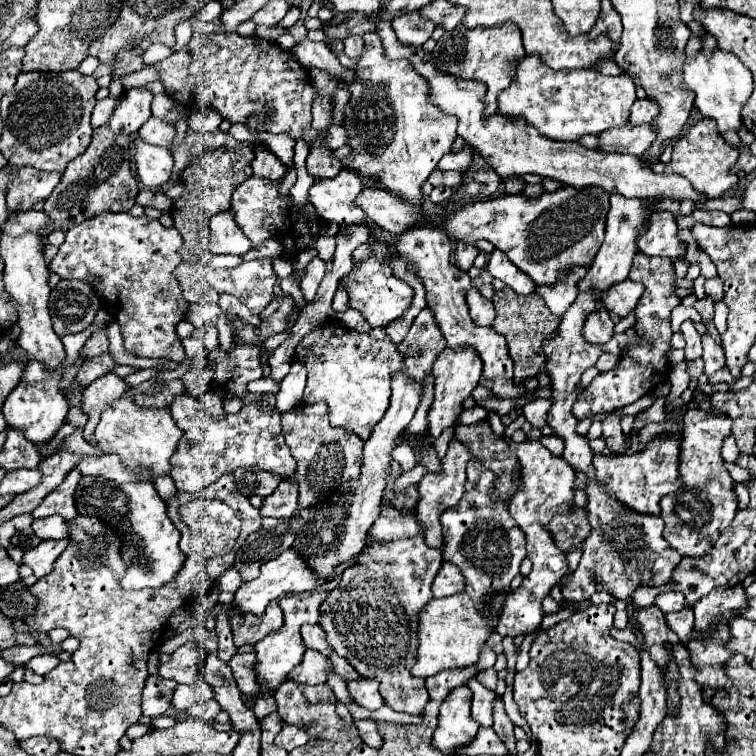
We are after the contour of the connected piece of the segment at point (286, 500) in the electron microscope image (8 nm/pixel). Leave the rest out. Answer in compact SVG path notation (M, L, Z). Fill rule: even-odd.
M281 482L273 494L269 494L263 500L261 506L261 516L271 516L271 518L285 518L291 516L297 508L297 492L295 484L291 482Z

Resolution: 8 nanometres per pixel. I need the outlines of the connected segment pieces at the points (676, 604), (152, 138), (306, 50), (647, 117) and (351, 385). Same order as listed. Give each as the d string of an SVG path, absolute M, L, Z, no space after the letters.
M665 592L665 594L659 594L655 598L655 604L659 604L659 608L667 614L667 612L677 612L681 608L685 608L683 604L683 596L679 596L679 592Z
M149 118L141 130L139 130L139 138L147 144L153 144L153 146L163 146L163 148L169 148L171 146L171 140L175 136L175 126L163 122L161 118Z
M309 38L301 40L295 48L293 48L293 56L303 64L303 66L317 66L317 68L327 68L327 72L337 74L339 78L345 78L345 84L349 86L353 80L353 70L345 70L337 56L325 46L325 42L313 42Z
M635 100L635 104L631 106L629 122L631 124L649 124L657 112L659 108L657 104L651 104L651 100Z
M329 318L307 334L295 352L299 358L305 358L309 372L303 402L327 402L333 426L351 428L363 440L369 440L373 426L389 408L391 374L403 368L403 354L397 352L395 344L391 340L377 342L369 334L339 326L337 320Z

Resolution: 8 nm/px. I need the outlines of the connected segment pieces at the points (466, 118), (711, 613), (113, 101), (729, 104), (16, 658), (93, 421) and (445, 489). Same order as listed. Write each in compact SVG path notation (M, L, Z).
M375 20L375 32L379 34L385 56L389 60L405 58L411 62L411 66L417 70L419 76L423 76L429 84L429 102L435 104L439 110L443 110L449 116L455 116L459 120L457 134L469 144L475 152L479 152L487 164L501 176L519 176L519 174L539 174L543 178L553 178L563 184L583 188L591 184L599 184L601 188L607 188L611 192L617 188L619 194L627 198L673 198L673 200L693 200L701 202L705 200L703 194L693 190L691 182L685 180L679 174L655 174L651 168L643 166L639 158L635 156L619 156L619 154L607 154L599 150L583 148L579 142L557 142L545 136L539 136L535 128L527 128L521 118L517 116L503 116L501 112L495 112L491 116L485 116L485 92L487 86L477 80L463 80L451 74L443 74L435 68L431 54L425 52L421 46L407 46L401 44L391 28L389 20Z
M741 586L727 588L727 592L711 592L711 594L703 596L703 600L699 600L699 604L695 604L695 608L693 608L695 630L709 632L711 624L717 618L731 614L739 608L747 608L747 602L749 602L749 598Z
M117 96L117 98L105 98L105 100L99 100L97 106L95 106L95 112L93 112L93 118L91 118L91 124L93 128L99 128L101 124L107 124L113 110L117 108L117 104L123 100L123 96Z
M695 20L689 24L689 28L691 28L693 36L697 36L701 40L701 50L693 58L685 56L685 64L681 68L683 70L681 86L695 92L697 110L703 116L715 120L717 128L721 132L725 132L725 130L735 130L737 132L743 126L741 124L741 108L749 100L749 96L753 92L753 76L751 76L749 68L745 68L743 62L731 52L723 52L721 48L715 48L713 54L705 54L703 52L703 30L705 28Z
M52 643L49 646L15 646L11 650L3 650L1 656L5 662L15 664L15 666L25 666L33 656L37 654L55 654L62 651L58 643Z
M105 374L99 380L91 382L89 388L85 390L83 410L89 414L89 422L87 422L83 432L85 432L85 440L89 444L95 444L93 432L99 424L101 412L107 408L107 404L111 404L111 400L117 400L119 396L123 396L125 390L127 390L127 384L117 374Z
M451 440L449 450L441 462L439 472L427 472L423 476L423 480L419 482L419 504L417 504L417 514L415 520L421 524L423 534L425 534L425 544L437 550L443 550L443 534L441 534L441 522L439 516L447 510L447 508L455 508L463 496L463 486L465 486L465 466L471 460L471 454L467 450L465 444Z

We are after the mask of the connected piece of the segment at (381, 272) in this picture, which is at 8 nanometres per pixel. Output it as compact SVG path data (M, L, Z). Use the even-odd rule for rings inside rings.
M375 240L371 244L369 258L353 266L351 272L341 278L349 294L349 308L359 310L371 328L395 322L411 306L411 286L401 278L397 278L395 274L391 274L391 258L387 258L387 250L389 250L387 240Z

